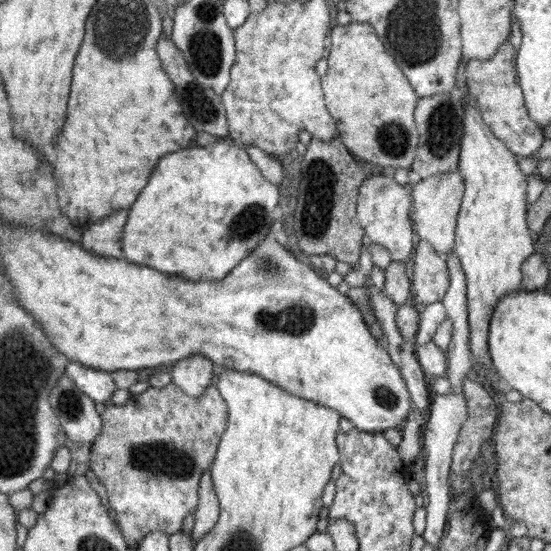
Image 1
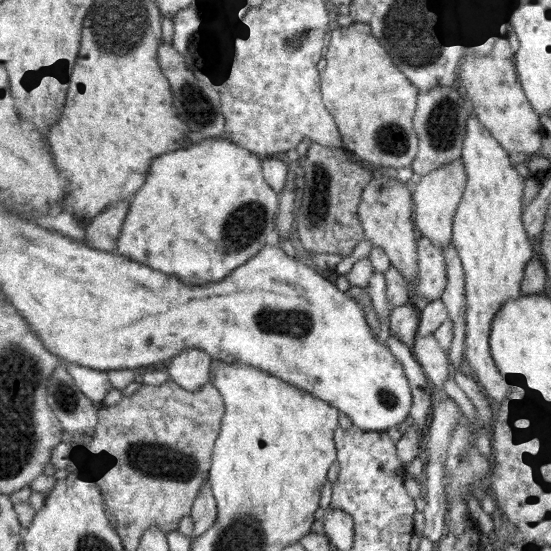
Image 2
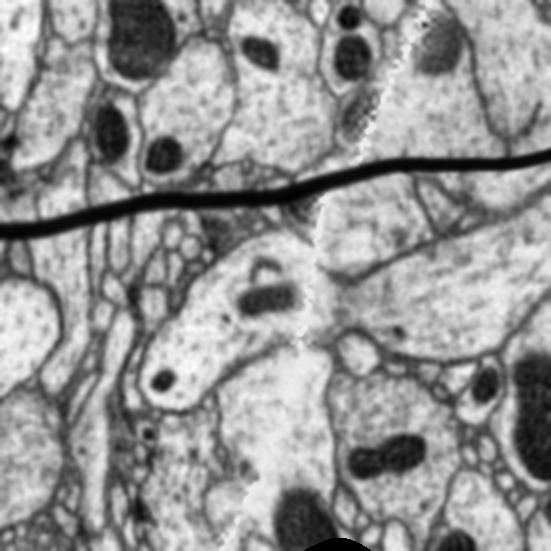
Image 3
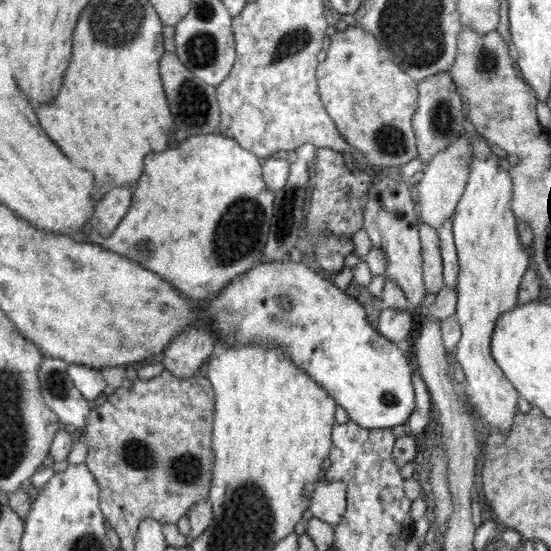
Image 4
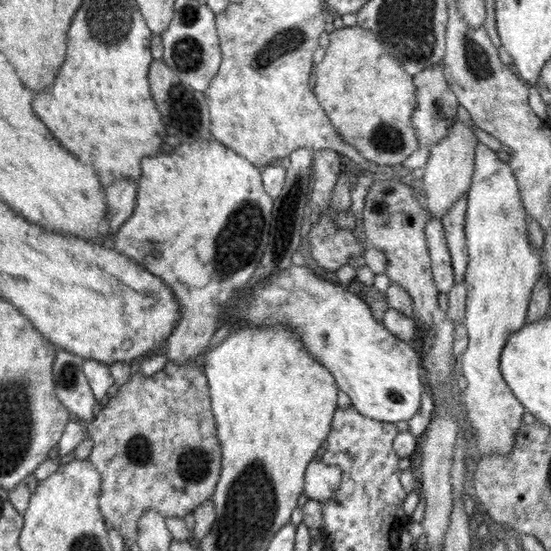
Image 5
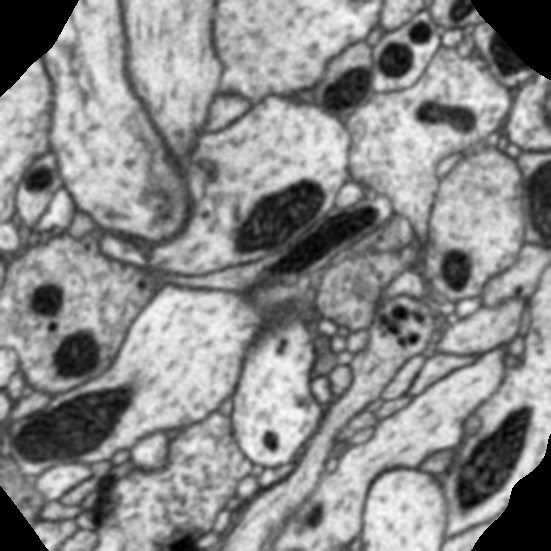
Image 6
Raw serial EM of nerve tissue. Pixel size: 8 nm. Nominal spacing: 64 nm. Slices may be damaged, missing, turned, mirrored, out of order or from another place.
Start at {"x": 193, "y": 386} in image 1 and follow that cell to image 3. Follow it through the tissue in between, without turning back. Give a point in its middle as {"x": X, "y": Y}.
{"x": 358, "y": 355}

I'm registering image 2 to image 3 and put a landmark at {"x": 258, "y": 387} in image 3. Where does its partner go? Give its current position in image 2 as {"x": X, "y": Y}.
{"x": 294, "y": 406}

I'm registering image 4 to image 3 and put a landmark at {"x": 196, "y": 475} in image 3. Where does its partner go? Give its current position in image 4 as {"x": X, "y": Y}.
{"x": 356, "y": 489}

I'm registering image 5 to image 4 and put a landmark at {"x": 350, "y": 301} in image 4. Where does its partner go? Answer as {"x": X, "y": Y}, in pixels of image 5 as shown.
{"x": 355, "y": 299}

